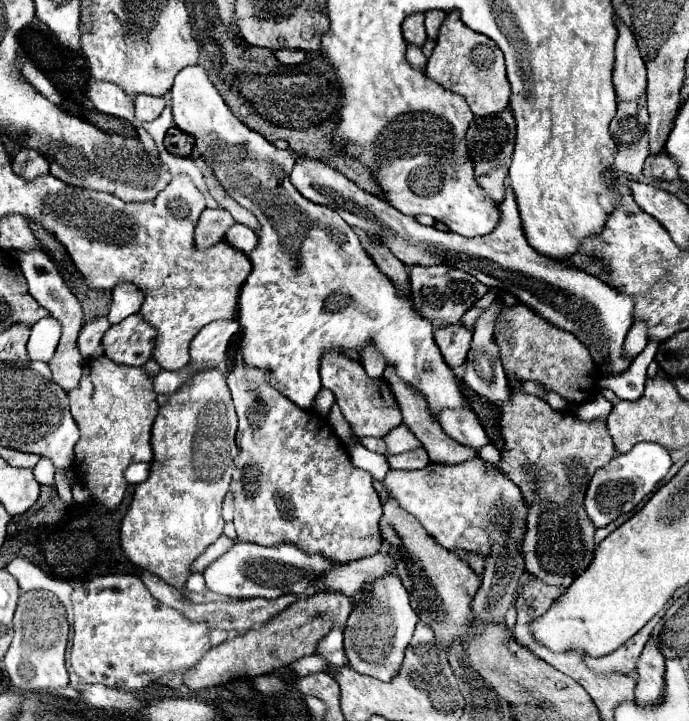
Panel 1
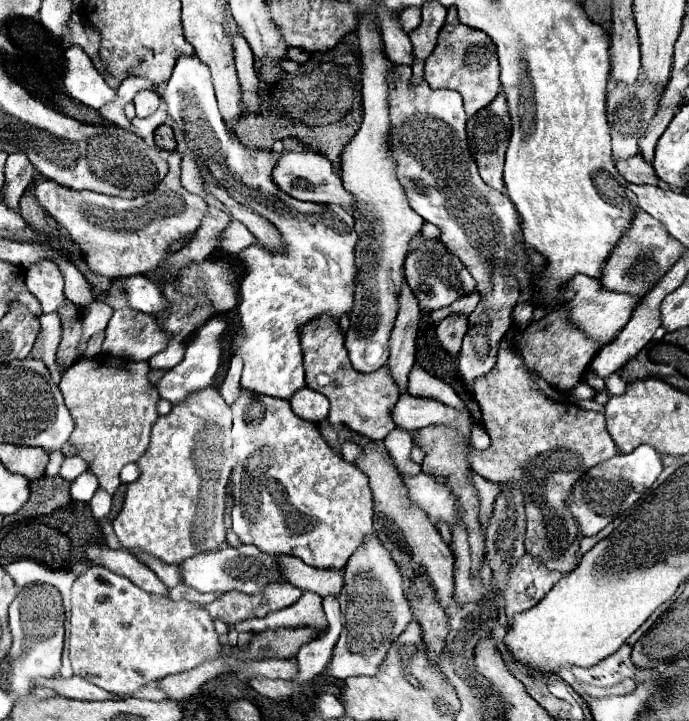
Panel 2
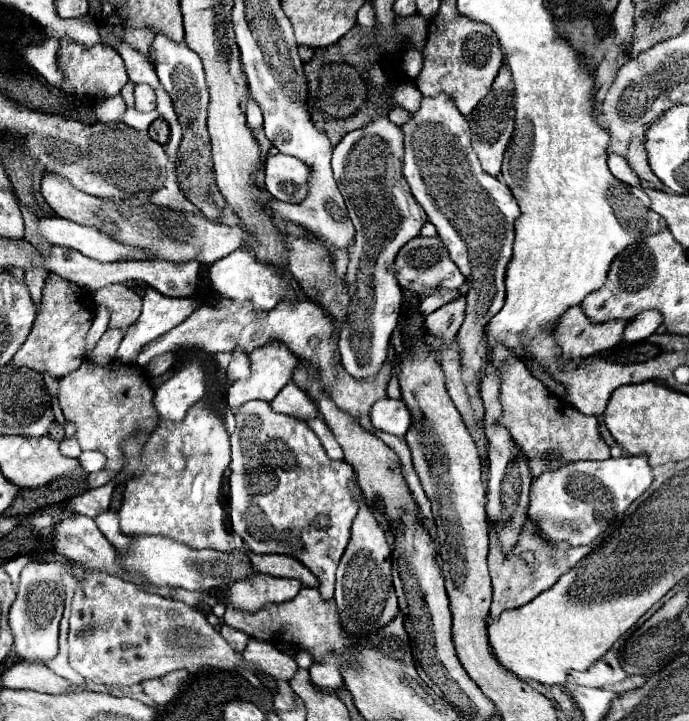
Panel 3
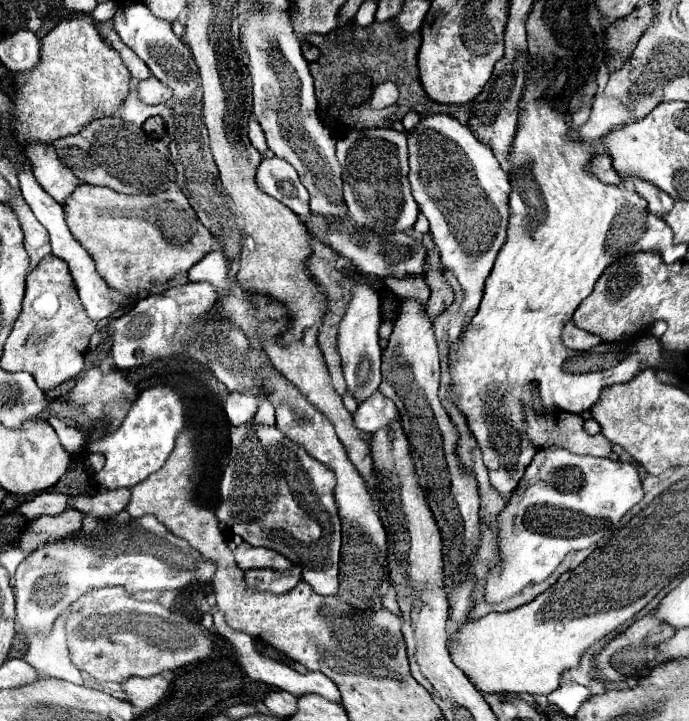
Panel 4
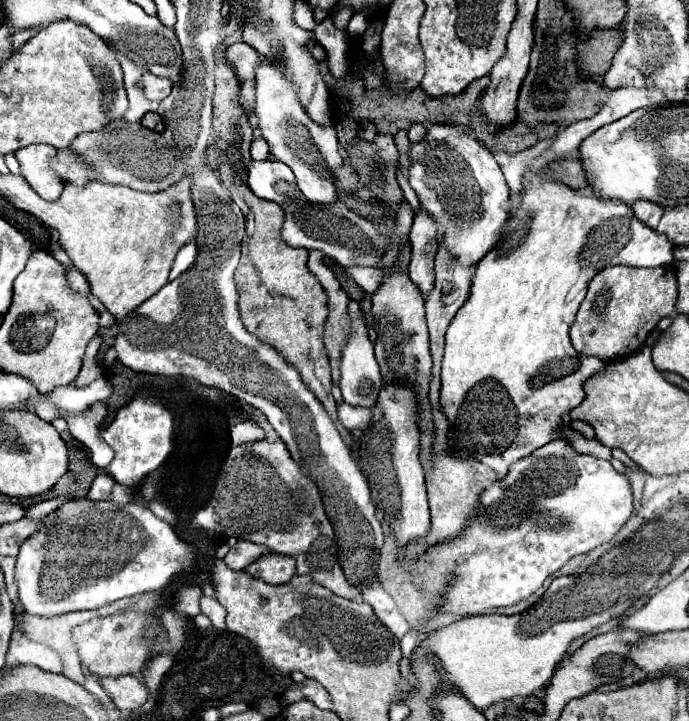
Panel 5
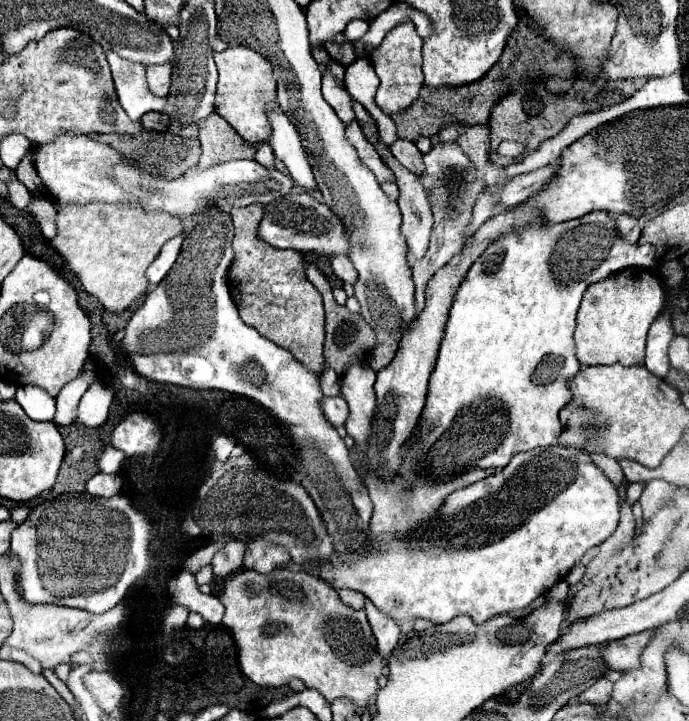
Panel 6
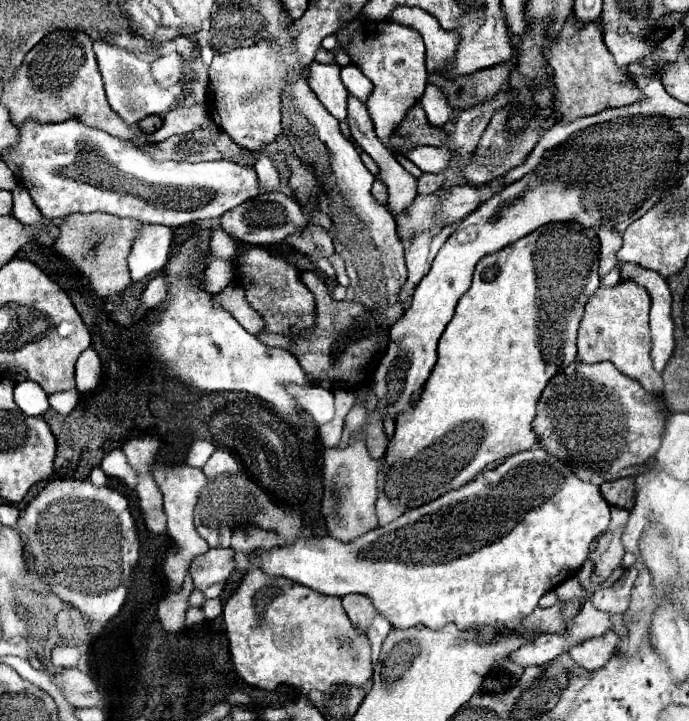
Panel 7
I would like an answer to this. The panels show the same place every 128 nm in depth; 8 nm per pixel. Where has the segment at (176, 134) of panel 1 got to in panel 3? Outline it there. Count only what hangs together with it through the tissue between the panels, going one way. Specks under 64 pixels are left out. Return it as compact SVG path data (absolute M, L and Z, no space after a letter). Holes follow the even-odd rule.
M158 118L158 120L152 122L148 134L150 134L150 138L156 140L158 144L166 144L166 142L168 142L168 136L170 136L170 128L168 128L168 124L166 124L162 118Z

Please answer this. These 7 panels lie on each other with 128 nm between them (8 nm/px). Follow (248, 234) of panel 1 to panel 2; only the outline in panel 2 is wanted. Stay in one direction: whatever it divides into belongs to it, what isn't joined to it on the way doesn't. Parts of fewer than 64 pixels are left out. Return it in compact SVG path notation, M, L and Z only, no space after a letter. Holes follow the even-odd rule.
M232 220L228 224L228 228L222 232L218 248L220 248L220 252L224 252L228 256L238 256L244 248L248 248L252 244L256 244L256 236L242 222Z

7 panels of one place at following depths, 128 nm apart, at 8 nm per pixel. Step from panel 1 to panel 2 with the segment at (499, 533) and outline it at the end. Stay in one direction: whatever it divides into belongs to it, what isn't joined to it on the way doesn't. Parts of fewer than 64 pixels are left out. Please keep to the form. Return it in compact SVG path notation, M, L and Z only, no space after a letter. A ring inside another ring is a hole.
M426 472L414 476L406 474L400 476L408 488L408 498L412 500L412 504L422 508L432 524L444 522L446 526L452 528L458 522L456 494L446 484L444 476L430 476ZM470 472L470 480L472 480L472 486L476 488L478 492L478 498L480 498L480 524L486 526L488 520L492 518L492 504L496 500L496 496L500 494L500 484L494 484L490 480L484 480L482 476L478 476L476 472Z

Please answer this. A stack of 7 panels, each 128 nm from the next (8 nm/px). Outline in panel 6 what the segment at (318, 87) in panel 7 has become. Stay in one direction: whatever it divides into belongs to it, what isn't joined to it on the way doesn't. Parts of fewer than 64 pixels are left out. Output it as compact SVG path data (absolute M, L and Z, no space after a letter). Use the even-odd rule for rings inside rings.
M330 72L322 74L322 94L324 94L324 100L334 108L334 112L344 124L350 124L352 120L356 120L350 94Z

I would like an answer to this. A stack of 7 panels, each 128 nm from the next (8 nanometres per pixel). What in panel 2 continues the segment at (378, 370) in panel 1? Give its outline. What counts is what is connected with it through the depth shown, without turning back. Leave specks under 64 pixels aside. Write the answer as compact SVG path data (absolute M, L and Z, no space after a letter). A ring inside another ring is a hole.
M366 18L360 20L360 54L362 54L362 96L364 96L364 120L356 136L350 140L350 144L342 152L342 180L344 188L354 194L356 198L356 232L358 232L358 244L356 244L356 264L358 264L358 286L356 286L356 306L350 316L350 328L346 332L346 350L350 354L350 362L358 372L374 372L382 368L388 360L388 338L396 320L398 312L398 298L400 282L404 278L403 264L408 255L408 244L412 236L416 236L424 224L424 220L408 206L408 200L404 196L404 190L400 188L400 182L396 178L396 164L390 156L388 148L388 130L390 130L390 112L388 112L388 60L380 52L380 36L372 24L368 24Z

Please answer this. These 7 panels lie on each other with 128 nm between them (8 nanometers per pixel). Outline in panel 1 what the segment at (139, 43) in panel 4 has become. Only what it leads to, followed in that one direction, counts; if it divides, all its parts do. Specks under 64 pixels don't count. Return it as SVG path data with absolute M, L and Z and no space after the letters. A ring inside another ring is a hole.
M202 66L184 68L176 76L172 88L172 112L176 126L188 134L194 134L196 148L200 150L206 164L214 170L224 190L240 206L250 210L260 222L260 242L250 254L252 272L240 290L238 300L238 322L244 330L244 362L250 366L266 368L282 394L286 394L296 406L310 410L314 406L316 394L322 388L318 374L322 354L332 350L340 354L356 354L366 346L374 346L376 352L384 356L386 364L394 366L396 374L426 398L428 408L434 414L446 408L468 408L460 380L444 362L434 342L434 324L422 318L406 296L398 294L394 282L376 268L372 258L360 246L358 236L336 210L308 202L292 186L290 172L294 166L294 154L290 150L278 150L264 136L244 126L230 112Z

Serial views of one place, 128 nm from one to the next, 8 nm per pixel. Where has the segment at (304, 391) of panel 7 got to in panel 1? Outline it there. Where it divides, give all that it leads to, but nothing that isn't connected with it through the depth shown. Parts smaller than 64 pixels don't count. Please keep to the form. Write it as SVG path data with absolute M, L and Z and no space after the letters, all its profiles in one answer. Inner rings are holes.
M444 410L444 412L436 414L436 418L450 438L458 440L460 444L464 444L476 452L482 446L490 444L490 438L486 436L484 428L480 426L480 422L472 410Z

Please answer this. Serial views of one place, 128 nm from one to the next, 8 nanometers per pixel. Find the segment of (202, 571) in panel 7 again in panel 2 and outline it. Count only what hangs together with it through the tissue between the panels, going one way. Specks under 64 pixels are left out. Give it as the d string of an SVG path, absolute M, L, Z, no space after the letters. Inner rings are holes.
M280 556L280 566L290 584L294 584L300 590L316 592L322 598L330 594L338 596L344 586L344 570L314 568L294 556Z

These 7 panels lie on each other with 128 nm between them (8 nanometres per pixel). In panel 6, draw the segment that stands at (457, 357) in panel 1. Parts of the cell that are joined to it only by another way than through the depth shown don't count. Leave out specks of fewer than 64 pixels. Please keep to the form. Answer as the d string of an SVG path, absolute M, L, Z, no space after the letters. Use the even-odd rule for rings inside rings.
M364 126L362 130L364 130L366 138L370 138L370 142L376 144L376 152L380 154L380 158L388 164L388 168L390 168L390 170L394 172L394 176L396 176L396 182L398 182L398 188L400 188L398 206L400 206L402 220L404 220L404 222L402 222L402 234L404 234L406 244L408 244L408 262L410 262L410 266L412 266L416 260L420 260L420 258L426 254L428 244L430 244L430 230L432 230L432 224L434 224L434 216L432 216L432 208L430 208L430 202L428 202L428 194L426 194L424 186L420 184L420 178L418 178L416 174L412 174L410 170L406 170L406 168L392 156L390 148L382 144L382 140L380 140L378 134L376 134L376 128Z

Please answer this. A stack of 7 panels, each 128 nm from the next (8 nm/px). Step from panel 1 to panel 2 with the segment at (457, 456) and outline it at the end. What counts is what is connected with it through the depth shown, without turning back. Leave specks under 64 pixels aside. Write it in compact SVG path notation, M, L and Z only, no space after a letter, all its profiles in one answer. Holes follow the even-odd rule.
M402 280L402 288L398 292L398 304L400 308L398 308L398 316L396 316L392 336L388 342L390 354L386 366L402 394L408 388L408 374L416 360L414 340L416 340L418 324L420 324L418 300L414 298L406 280ZM512 330L500 342L498 362L492 372L478 378L474 384L474 394L482 408L482 420L492 444L484 452L470 448L468 462L472 470L486 480L516 484L522 488L526 510L526 552L540 560L548 570L568 574L578 566L582 536L580 526L568 512L566 498L586 470L612 458L618 448L606 430L606 418L602 412L554 402L538 390L510 338Z

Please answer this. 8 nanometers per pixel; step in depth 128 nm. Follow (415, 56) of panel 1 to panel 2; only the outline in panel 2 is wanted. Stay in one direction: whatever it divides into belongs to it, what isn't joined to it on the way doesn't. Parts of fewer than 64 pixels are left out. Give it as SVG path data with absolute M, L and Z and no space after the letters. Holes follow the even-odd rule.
M380 10L380 34L382 34L382 42L384 42L384 50L386 56L396 62L396 64L412 64L414 62L414 50L412 50L412 42L408 38L406 32L402 32L400 22L396 16L390 16L388 12Z

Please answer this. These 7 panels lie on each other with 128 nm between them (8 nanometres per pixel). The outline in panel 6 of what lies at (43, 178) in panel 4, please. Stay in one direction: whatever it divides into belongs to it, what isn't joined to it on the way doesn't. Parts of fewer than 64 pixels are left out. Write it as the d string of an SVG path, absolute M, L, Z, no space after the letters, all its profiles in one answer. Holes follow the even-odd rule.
M28 150L28 154L22 158L22 162L18 164L16 170L20 170L20 182L36 196L44 196L44 184L40 184L40 178L36 176L36 168L34 168L34 160L36 154L34 150Z

